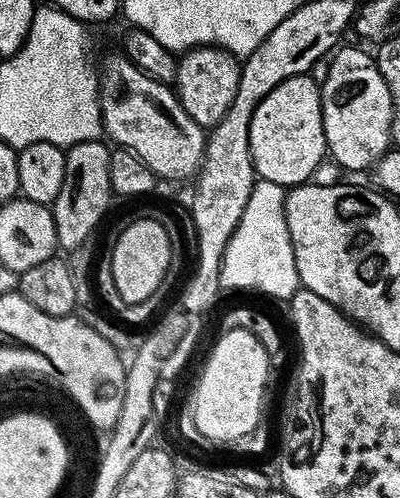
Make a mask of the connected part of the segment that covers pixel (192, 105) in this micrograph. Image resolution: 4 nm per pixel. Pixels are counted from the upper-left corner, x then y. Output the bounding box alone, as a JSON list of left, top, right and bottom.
[176,46,242,128]

